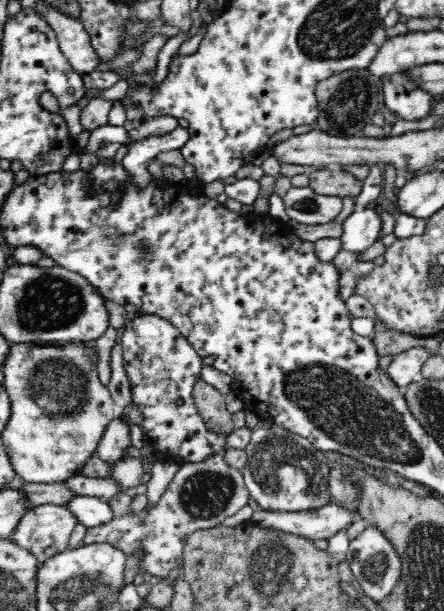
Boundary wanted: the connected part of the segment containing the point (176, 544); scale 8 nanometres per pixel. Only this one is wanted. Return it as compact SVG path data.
M223 453L207 456L203 461L180 463L179 469L154 505L147 503L141 511L133 512L130 506L132 493L122 491L108 498L111 521L89 527L80 547L109 544L123 552L125 557L142 552L138 573L166 578L173 569L184 567L184 549L191 533L221 524L223 519L245 507L250 497L242 471L229 466Z

